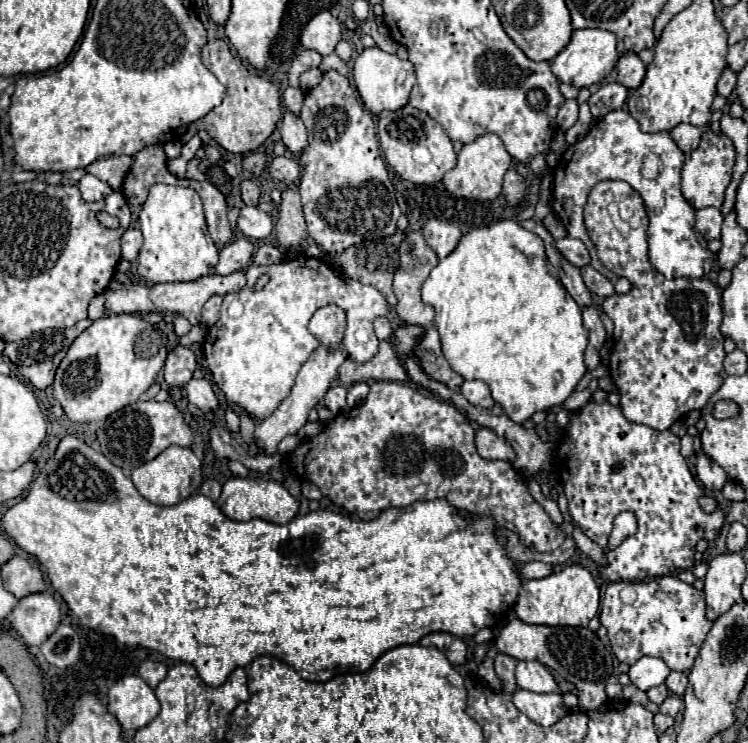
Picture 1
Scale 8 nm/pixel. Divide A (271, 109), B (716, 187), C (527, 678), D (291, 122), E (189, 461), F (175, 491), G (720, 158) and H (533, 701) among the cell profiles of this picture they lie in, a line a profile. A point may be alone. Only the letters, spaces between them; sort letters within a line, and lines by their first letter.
A
B G
C
D
E F
H

